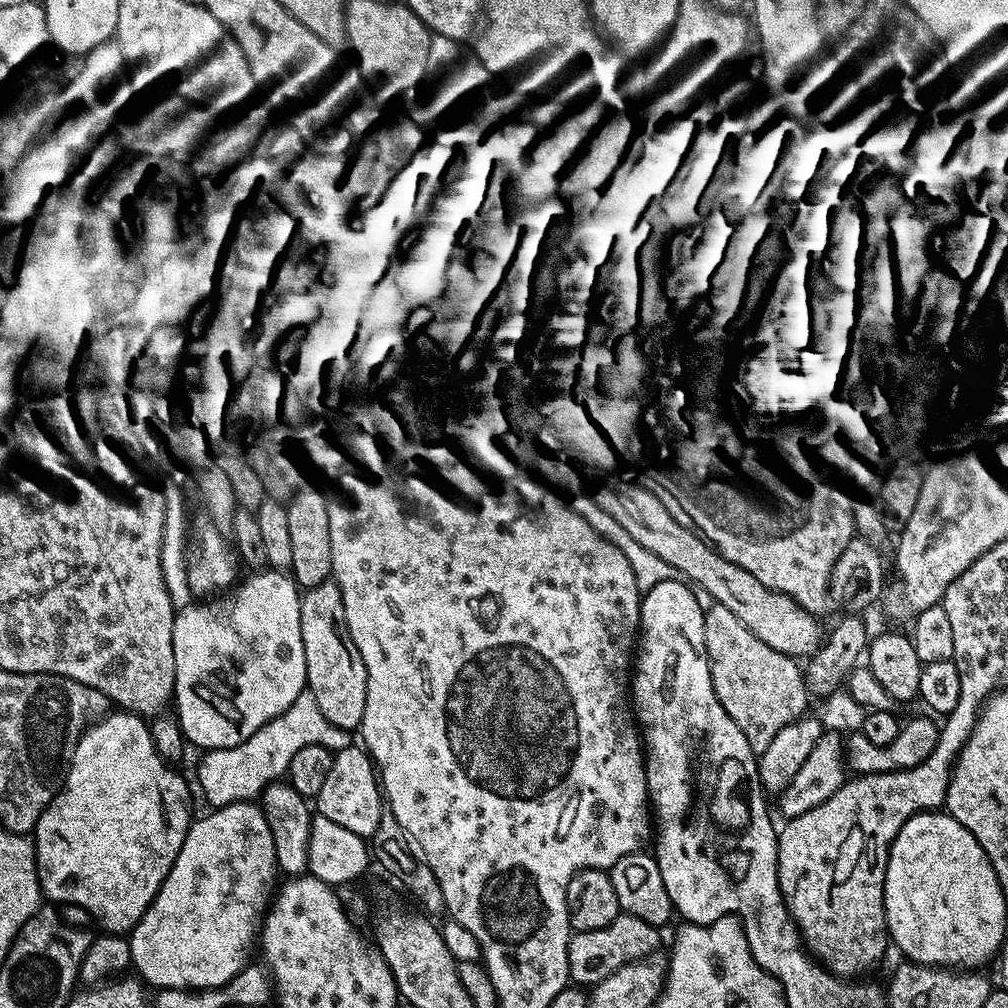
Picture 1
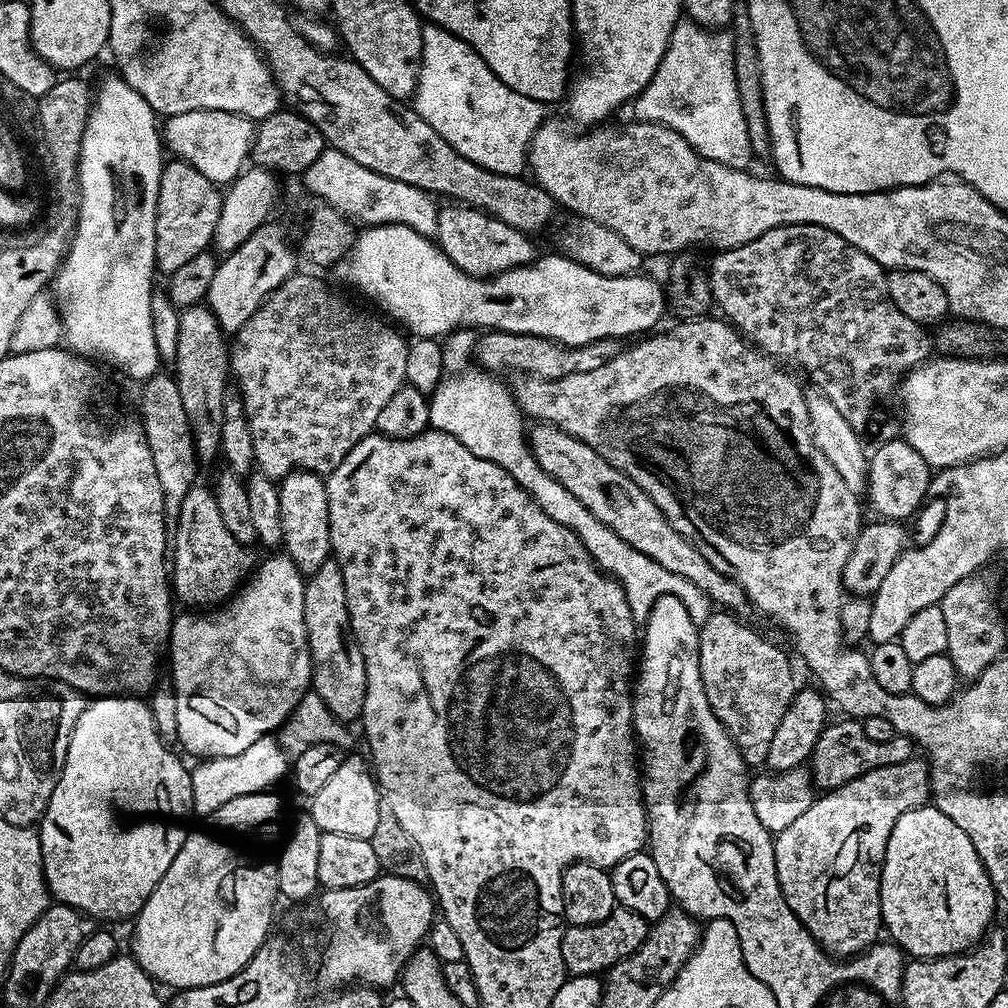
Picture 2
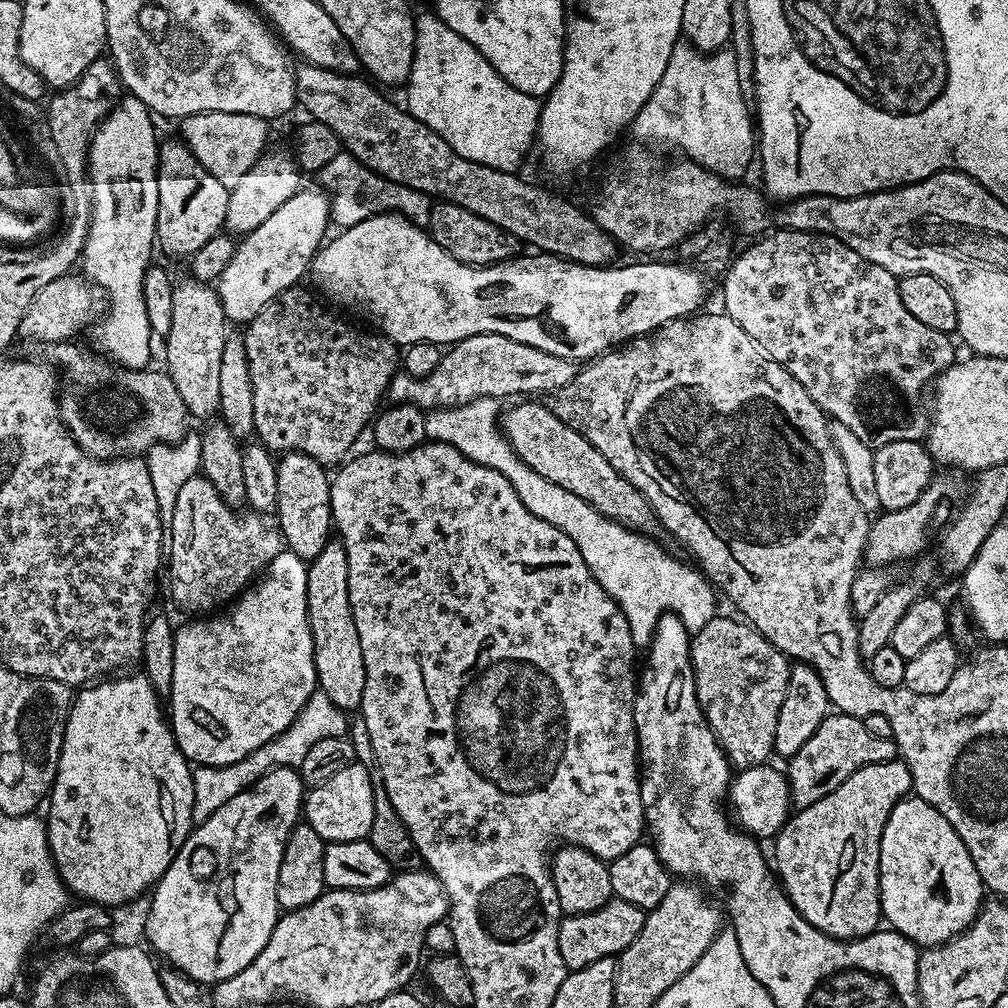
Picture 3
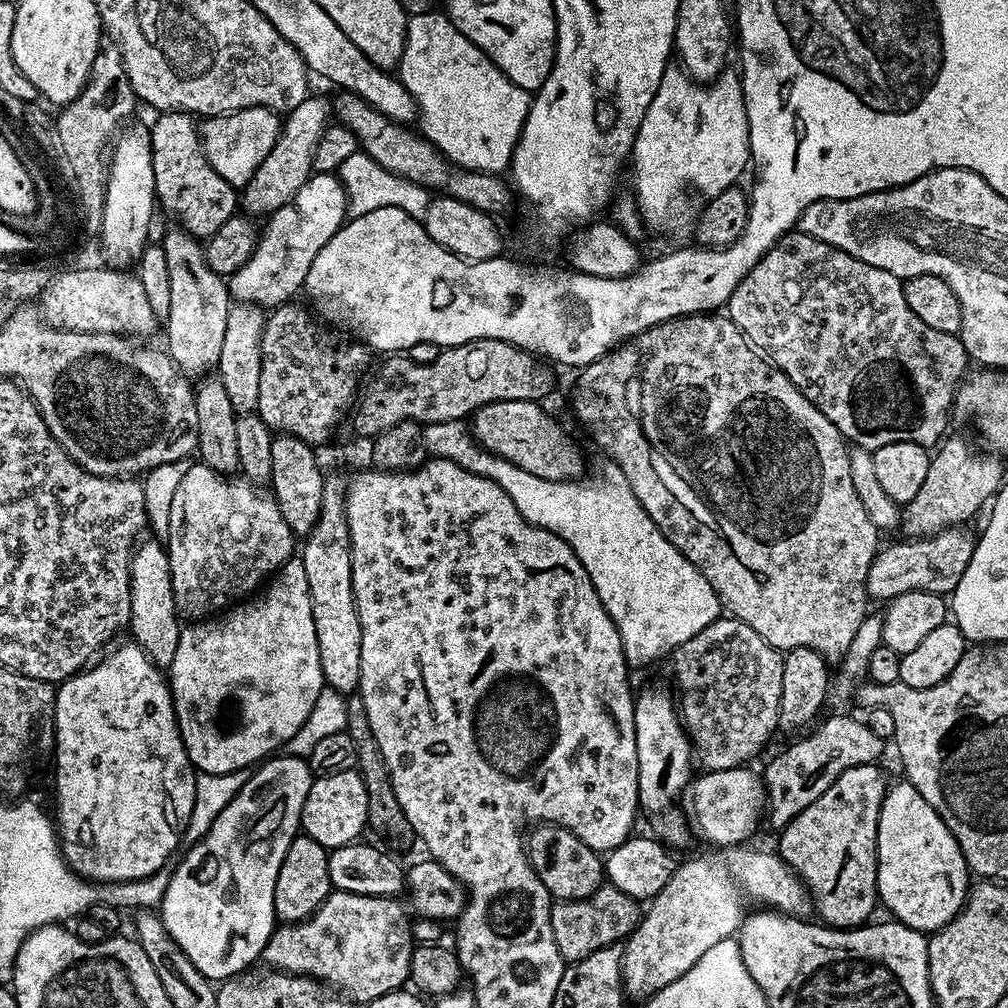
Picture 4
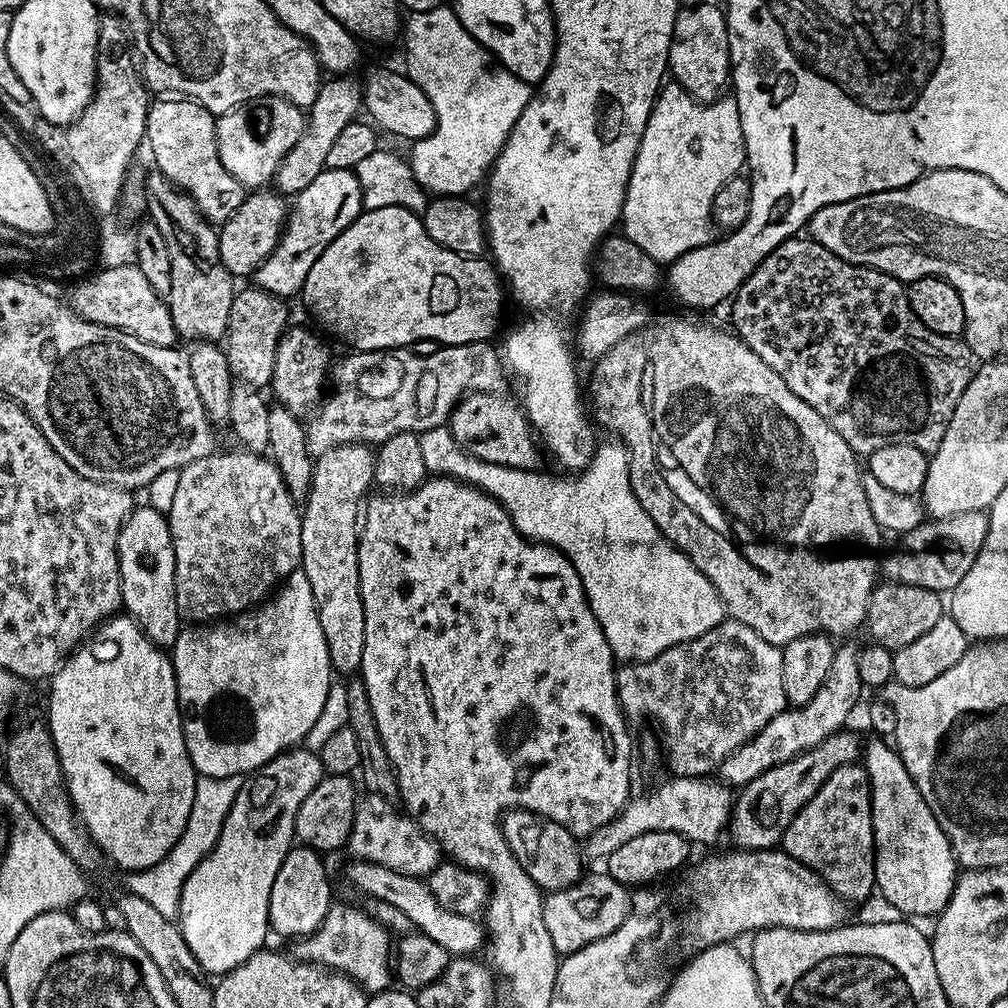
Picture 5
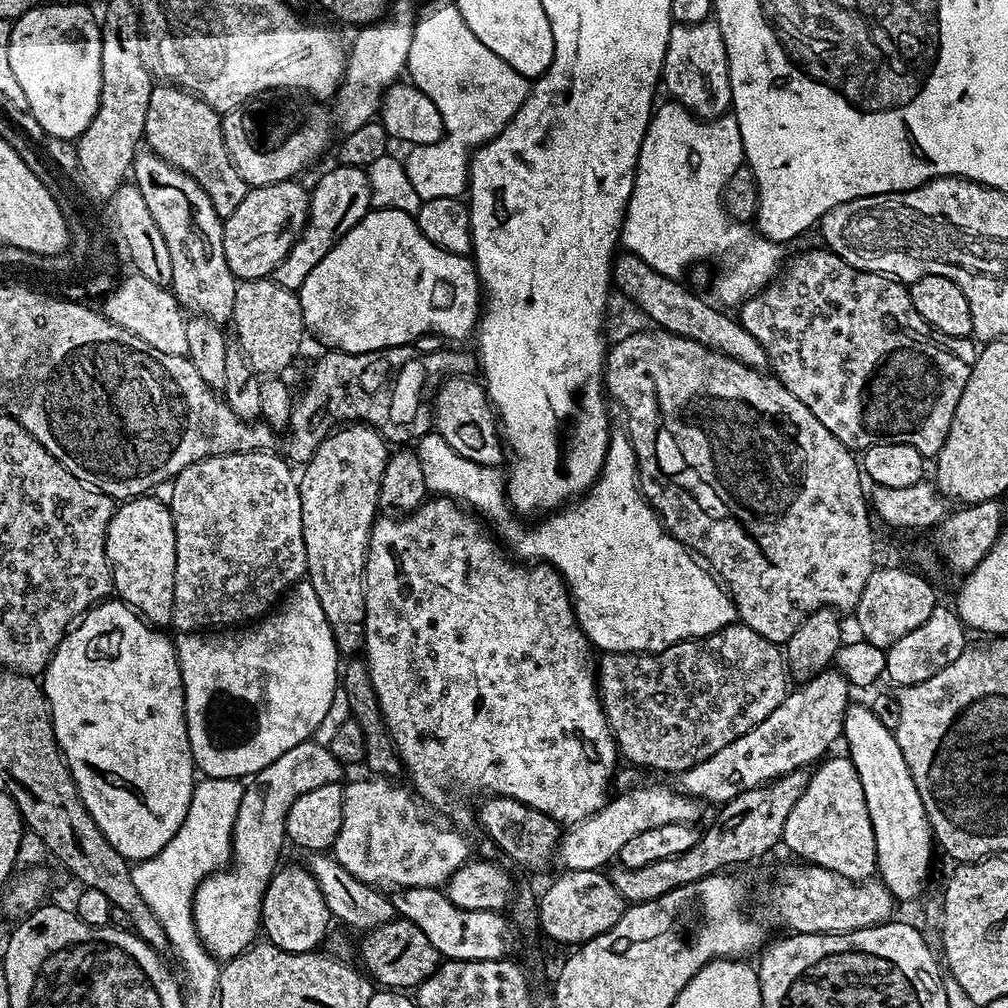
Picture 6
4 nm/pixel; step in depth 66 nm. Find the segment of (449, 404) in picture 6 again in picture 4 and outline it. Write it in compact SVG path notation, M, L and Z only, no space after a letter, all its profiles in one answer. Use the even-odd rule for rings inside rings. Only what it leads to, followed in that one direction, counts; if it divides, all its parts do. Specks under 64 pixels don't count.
M495 400L477 408L470 420L470 431L477 444L485 452L493 452L503 460L514 462L526 474L534 474L547 480L578 480L585 475L584 456L580 448L564 433L564 428L548 412L540 409L541 405L535 400Z

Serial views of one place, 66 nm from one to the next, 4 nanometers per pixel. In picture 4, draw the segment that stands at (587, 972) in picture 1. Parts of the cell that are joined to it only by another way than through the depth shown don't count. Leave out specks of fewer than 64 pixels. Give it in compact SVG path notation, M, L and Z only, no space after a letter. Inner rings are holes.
M605 882L586 898L553 903L550 926L554 930L554 946L558 946L558 954L562 954L565 965L577 964L582 958L590 958L594 950L611 948L617 942L627 940L641 915L641 905L634 897L622 894L622 890Z

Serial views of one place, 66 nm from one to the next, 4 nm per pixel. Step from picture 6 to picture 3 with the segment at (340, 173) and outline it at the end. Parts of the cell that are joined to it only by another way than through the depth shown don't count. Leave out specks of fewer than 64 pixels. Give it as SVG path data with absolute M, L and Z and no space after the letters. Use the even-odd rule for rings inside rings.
M315 187L307 188L296 192L290 202L282 202L258 230L250 230L237 243L226 270L214 281L225 321L247 325L271 300L277 300L287 288L297 287L303 276L305 279L312 259L325 243L324 231L330 227L329 197Z

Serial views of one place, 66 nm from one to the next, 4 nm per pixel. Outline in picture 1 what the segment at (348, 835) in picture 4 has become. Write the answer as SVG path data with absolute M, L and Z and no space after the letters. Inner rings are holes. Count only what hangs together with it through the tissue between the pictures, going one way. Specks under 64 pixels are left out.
M360 746L339 749L333 755L330 775L326 777L322 790L314 797L319 815L330 818L353 834L371 838L380 825L381 803L382 788L378 783L378 772L372 763L372 757Z

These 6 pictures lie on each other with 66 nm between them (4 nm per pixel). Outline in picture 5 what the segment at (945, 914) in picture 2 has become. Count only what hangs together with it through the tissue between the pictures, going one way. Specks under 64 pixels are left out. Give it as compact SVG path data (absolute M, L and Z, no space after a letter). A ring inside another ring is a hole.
M872 738L872 741L870 741L869 744L867 741L866 747L863 749L863 752L862 752L862 764L863 764L863 767L867 771L868 782L872 789L872 839L874 841L874 851L876 853L876 888L878 889L878 892L881 892L881 894L884 895L884 900L886 903L893 904L893 906L896 907L898 911L900 911L897 913L903 914L905 917L908 917L908 918L916 918L912 916L929 916L929 918L935 918L939 916L941 910L943 910L943 908L946 906L946 902L950 902L950 898L954 894L954 886L956 885L956 877L958 875L958 865L956 862L956 855L953 854L952 852L952 843L949 842L949 840L946 838L946 834L942 830L942 826L938 822L938 818L934 818L934 814L930 810L930 806L926 806L926 802L924 801L924 799L922 798L922 794L918 790L918 786L910 778L910 774L908 773L908 771L906 771L906 769L904 768L903 762L901 762L900 760L899 752L896 751L895 747L893 747L891 743L885 742L883 739L880 739L880 738Z

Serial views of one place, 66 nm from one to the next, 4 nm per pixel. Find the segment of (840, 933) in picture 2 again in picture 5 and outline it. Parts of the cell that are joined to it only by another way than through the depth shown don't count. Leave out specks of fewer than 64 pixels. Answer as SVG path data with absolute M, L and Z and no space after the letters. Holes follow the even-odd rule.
M859 763L847 764L830 778L814 794L812 801L792 819L782 841L783 851L798 862L810 866L831 886L833 892L845 902L864 900L876 888L876 853L872 839L872 789L867 771Z

